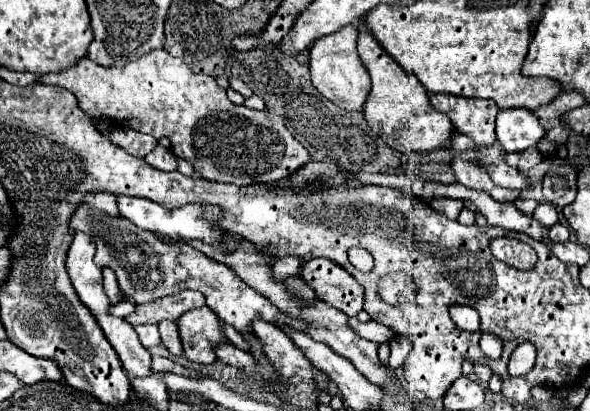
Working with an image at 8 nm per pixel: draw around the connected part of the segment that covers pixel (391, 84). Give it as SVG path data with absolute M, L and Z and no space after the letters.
M363 19L359 21L359 41L357 51L361 63L371 75L371 93L365 103L365 119L375 135L379 135L391 149L401 153L433 153L447 149L453 135L451 119L431 107L425 87L415 75L409 75L397 61L393 61L377 45L371 33L367 33Z

